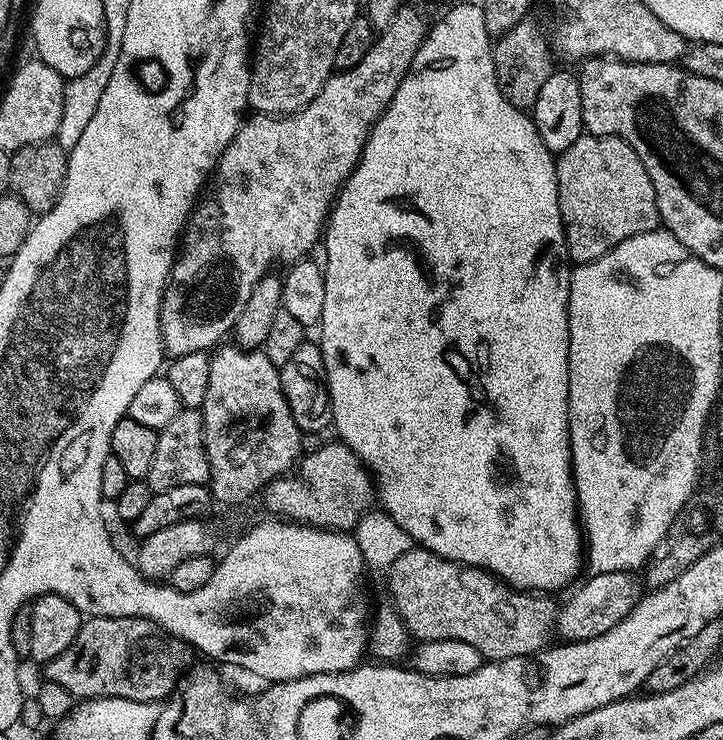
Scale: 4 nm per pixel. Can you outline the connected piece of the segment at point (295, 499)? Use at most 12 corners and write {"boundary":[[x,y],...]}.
{"boundary":[[325,442],[262,493],[271,515],[348,532],[378,493]]}

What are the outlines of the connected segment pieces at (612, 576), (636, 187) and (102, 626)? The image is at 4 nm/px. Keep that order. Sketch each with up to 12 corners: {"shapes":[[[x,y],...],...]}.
{"shapes":[[[598,572],[558,608],[561,641],[606,634],[634,610],[632,572]],[[580,136],[556,177],[569,261],[661,227],[622,138]],[[90,616],[43,665],[81,701],[151,704],[193,663],[146,618]]]}

